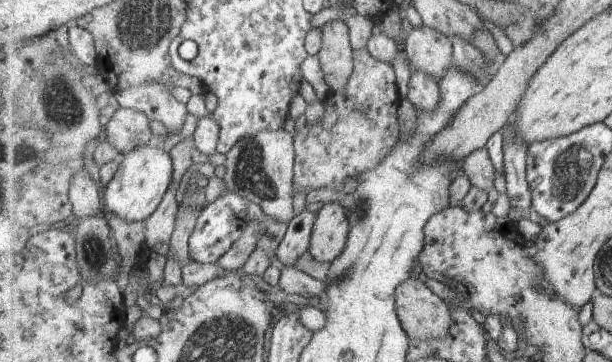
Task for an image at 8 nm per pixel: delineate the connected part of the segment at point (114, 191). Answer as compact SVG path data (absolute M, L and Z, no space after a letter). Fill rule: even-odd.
M154 145L144 146L139 150L122 154L120 167L114 179L103 190L103 211L128 222L148 219L160 205L164 193L172 183L173 161L169 153L163 153Z

